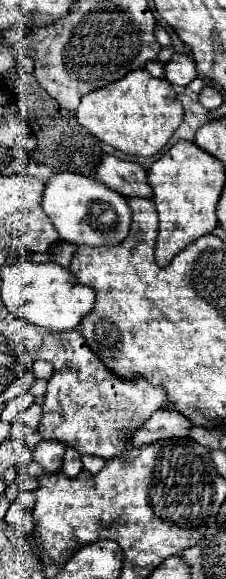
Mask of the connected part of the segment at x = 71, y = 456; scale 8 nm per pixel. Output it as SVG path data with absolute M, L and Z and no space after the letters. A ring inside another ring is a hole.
M67 448L67 450L65 450L65 460L63 460L61 472L71 478L71 476L77 476L81 470L83 470L83 466L81 466L81 456L77 456L77 452L73 452L73 448Z

